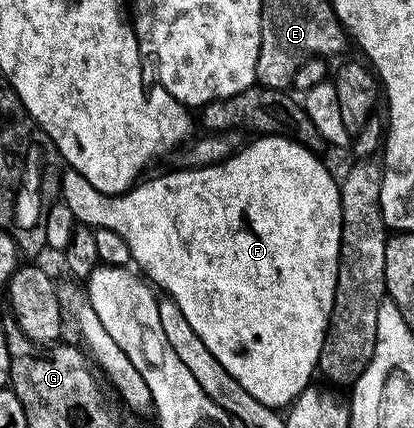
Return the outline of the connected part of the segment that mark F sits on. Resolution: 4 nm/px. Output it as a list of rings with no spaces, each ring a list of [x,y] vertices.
[[[267,134],[250,141],[230,157],[225,158],[223,162],[215,162],[213,166],[174,168],[171,174],[158,174],[147,182],[139,181],[123,195],[100,192],[92,188],[92,184],[88,184],[88,180],[84,180],[80,172],[66,168],[60,174],[60,200],[72,212],[75,223],[94,230],[111,230],[126,241],[133,265],[159,291],[162,289],[163,295],[169,296],[176,304],[180,304],[180,312],[184,312],[188,324],[192,324],[192,332],[196,332],[196,336],[204,340],[208,352],[212,352],[212,356],[216,356],[216,360],[220,360],[220,364],[224,364],[224,368],[232,372],[232,376],[240,384],[240,388],[248,392],[248,396],[256,396],[260,404],[286,408],[297,400],[307,386],[311,385],[313,378],[310,377],[313,374],[315,376],[318,370],[321,346],[324,344],[326,329],[329,327],[337,284],[338,254],[341,252],[341,192],[339,183],[330,175],[329,168],[318,159],[319,155],[309,150],[307,146],[302,146],[284,134]]]

